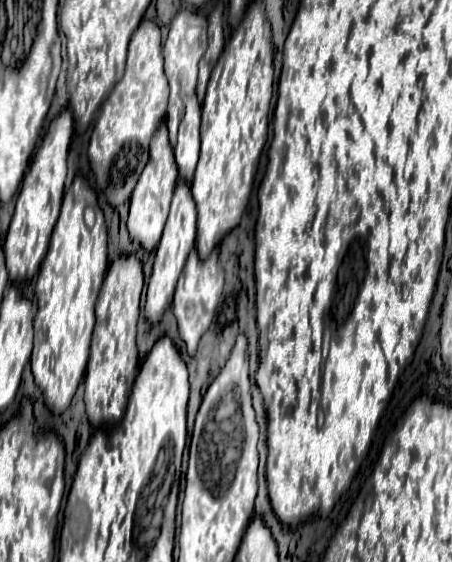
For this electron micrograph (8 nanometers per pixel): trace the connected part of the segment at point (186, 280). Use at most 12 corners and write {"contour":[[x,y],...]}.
{"contour":[[193,248],[173,314],[189,354],[213,322],[223,290],[217,250]]}

